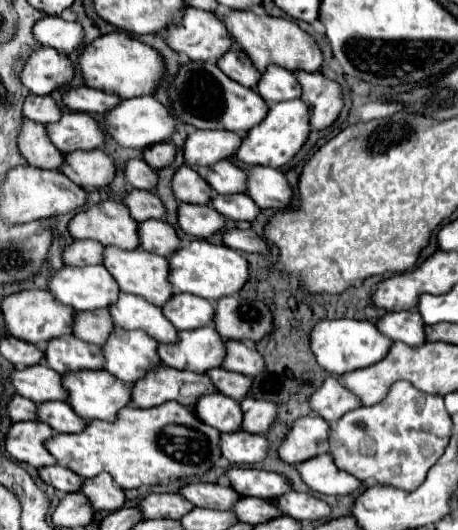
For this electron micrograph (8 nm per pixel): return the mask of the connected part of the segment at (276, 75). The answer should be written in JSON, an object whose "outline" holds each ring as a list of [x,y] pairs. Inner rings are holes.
{"outline":[[[267,66],[267,70],[261,74],[255,90],[269,106],[277,104],[281,100],[299,98],[299,94],[301,94],[301,86],[299,86],[295,74],[281,66]]]}

